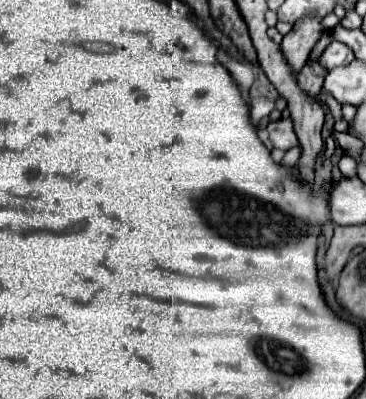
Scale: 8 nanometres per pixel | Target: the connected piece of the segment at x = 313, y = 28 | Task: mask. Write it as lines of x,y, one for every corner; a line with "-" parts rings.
308,17
308,21
296,23
292,31
284,35
280,49
294,75
298,75
300,69
306,65
308,55
316,45
316,41
320,39
320,35
322,35
322,21
316,17

